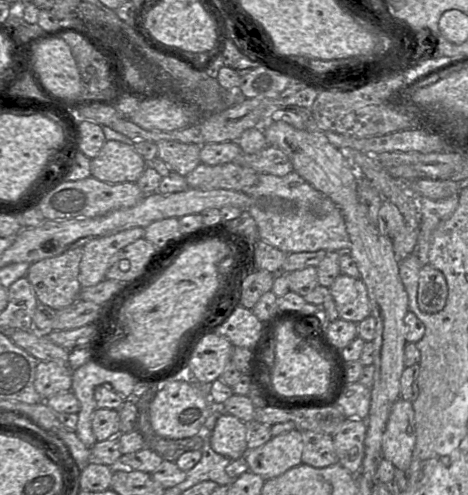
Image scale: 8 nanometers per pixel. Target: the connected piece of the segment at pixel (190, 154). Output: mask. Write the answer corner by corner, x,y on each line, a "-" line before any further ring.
160,140
158,157
168,164
171,171
186,176
200,163
201,145
195,143
182,143
179,141

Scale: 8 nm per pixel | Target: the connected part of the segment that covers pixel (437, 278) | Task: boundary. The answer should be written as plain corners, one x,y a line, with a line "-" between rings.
430,264
422,265
418,278
417,303
426,313
441,311
447,300
448,287
441,271

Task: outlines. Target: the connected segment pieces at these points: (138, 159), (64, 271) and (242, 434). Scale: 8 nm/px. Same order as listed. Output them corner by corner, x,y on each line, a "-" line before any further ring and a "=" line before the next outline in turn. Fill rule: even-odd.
106,140
98,155
91,159
91,176
108,184
136,182
147,162
133,144
=
76,247
30,264
25,277
32,285
38,302
55,310
73,304
81,291
81,259
82,247
=
225,412
216,421
210,438
211,448
231,460
243,460
248,451
249,425

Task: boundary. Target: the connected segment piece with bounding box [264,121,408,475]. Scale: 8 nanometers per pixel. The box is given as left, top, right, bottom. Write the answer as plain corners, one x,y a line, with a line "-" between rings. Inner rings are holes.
284,121
267,124
264,128
268,146
282,150
290,159
294,171
316,190
329,197
340,209
350,238
349,254
360,272
370,301
371,316
376,320
374,344
375,367
371,389
371,405
366,419
365,454
361,473
376,475
382,455
382,438
393,404
400,398
400,378
405,369
404,349
407,327
404,321
408,312
408,295
399,274
399,259
392,239
379,232
366,215
359,202
357,186
359,174
344,151
334,146
325,136
326,131
298,130

